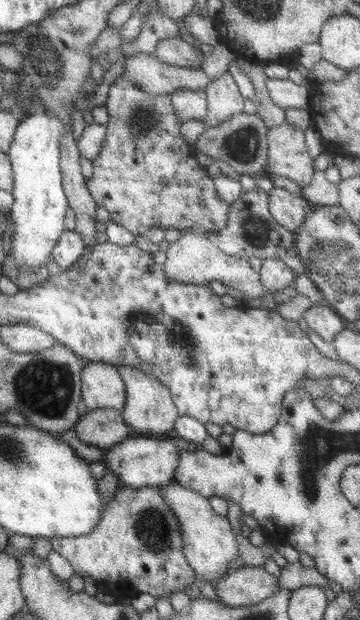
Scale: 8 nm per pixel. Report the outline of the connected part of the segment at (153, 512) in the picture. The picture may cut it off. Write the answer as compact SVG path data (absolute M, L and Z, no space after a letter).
M161 487L155 488L130 488L117 489L112 499L107 501L101 520L97 523L92 534L79 535L74 538L51 537L52 550L66 558L73 567L75 575L91 578L93 581L113 582L113 586L131 588L135 592L151 594L154 597L168 598L175 592L184 592L194 583L196 572L189 566L185 553L183 553L183 539L181 539L181 523L169 507L163 496Z

